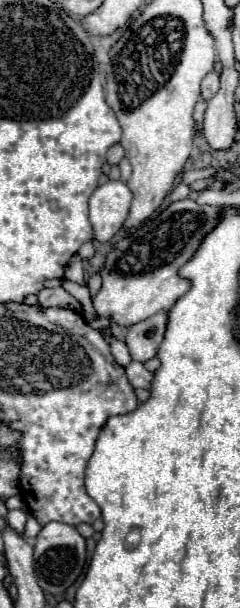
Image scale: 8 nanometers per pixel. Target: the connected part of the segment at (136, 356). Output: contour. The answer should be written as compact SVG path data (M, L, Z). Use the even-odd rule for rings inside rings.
M158 312L152 318L138 322L128 328L126 346L130 350L132 360L146 362L156 356L156 350L166 332L166 312Z

